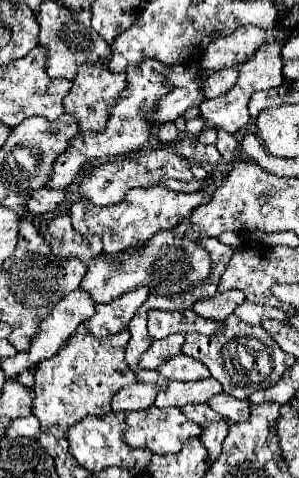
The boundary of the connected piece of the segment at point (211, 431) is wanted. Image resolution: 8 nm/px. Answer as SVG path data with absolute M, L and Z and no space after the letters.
M209 421L203 427L201 439L203 439L203 445L209 451L209 461L215 461L215 457L219 457L219 449L221 449L221 443L223 443L227 431L229 431L227 421Z

